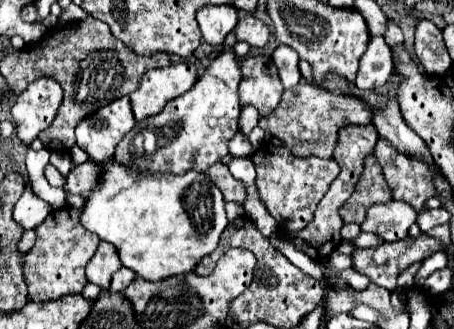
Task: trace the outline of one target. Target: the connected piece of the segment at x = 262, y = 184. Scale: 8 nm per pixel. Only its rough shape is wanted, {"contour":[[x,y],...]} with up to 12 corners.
{"contour":[[253,153],[275,221],[299,231],[341,171],[333,159]]}

